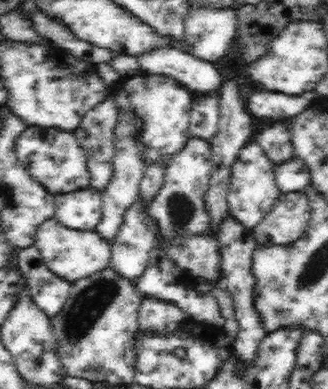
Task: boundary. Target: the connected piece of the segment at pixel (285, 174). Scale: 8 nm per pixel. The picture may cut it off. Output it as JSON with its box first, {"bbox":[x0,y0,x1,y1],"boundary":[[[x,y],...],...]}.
{"bbox":[276,155,312,192],"boundary":[[[294,155],[276,164],[276,183],[282,192],[297,192],[312,184],[312,170],[308,162]]]}

